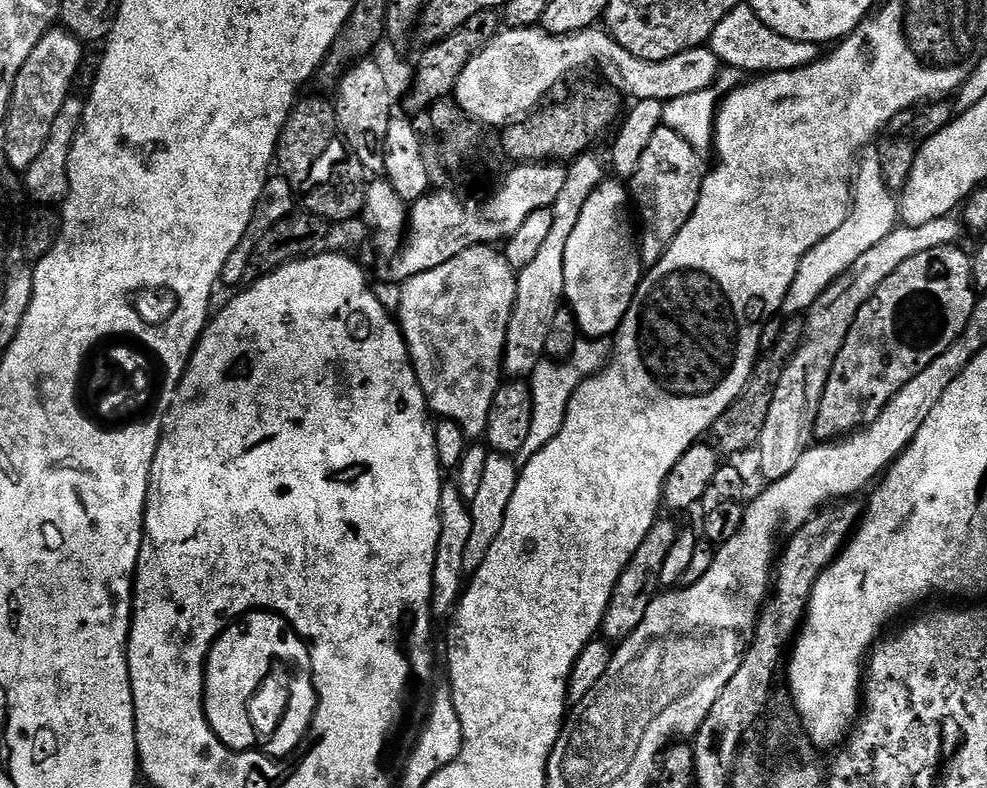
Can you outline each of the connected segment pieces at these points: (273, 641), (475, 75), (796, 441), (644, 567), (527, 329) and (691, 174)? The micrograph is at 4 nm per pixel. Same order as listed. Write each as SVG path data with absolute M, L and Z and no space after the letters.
M250 614L250 618L238 622L232 631L222 634L222 637L212 644L208 652L208 660L204 663L204 713L210 722L212 731L218 731L223 741L231 744L232 748L248 748L252 744L252 736L244 736L242 730L253 729L253 720L251 718L252 707L256 699L256 691L260 687L265 687L264 672L274 672L275 660L283 660L287 665L293 660L299 665L306 666L303 649L300 642L297 643L295 637L284 636L280 632L280 621L282 619L277 615L255 615Z
M539 26L508 28L499 32L474 58L470 58L470 62L466 64L466 70L462 70L462 78L458 78L456 83L454 101L467 119L481 126L503 130L509 124L517 123L537 111L545 103L544 95L554 91L556 84L562 83L571 72L580 72L583 68L592 67L600 68L608 79L605 81L625 97L633 96L633 101L656 99L667 102L690 94L698 94L702 90L713 87L717 83L716 71L721 71L722 65L708 46L674 54L674 58L666 60L634 58L630 50L618 46L618 42L614 42L614 38L600 26L587 28L569 36L552 36Z
M952 216L934 218L934 222L926 222L924 226L897 226L878 246L870 246L854 266L850 266L847 274L840 276L826 289L806 313L806 335L800 348L784 368L782 378L774 390L774 398L770 402L770 414L766 414L766 426L762 426L758 453L760 452L760 472L765 481L781 480L798 466L802 454L811 448L816 436L816 419L822 406L822 394L826 390L826 382L830 378L830 370L858 318L858 310L870 297L914 254L922 254L926 250L947 248L955 245L962 233L962 224Z
M657 519L650 534L646 534L646 542L642 542L642 546L638 548L634 558L622 572L622 578L618 578L618 582L614 586L614 594L608 603L602 625L602 636L605 641L619 642L630 634L634 634L634 630L638 630L638 626L642 622L642 617L646 615L650 602L658 595L662 566L665 565L666 554L670 554L670 548L674 546L678 535L678 528L664 519Z
M592 155L579 156L567 165L566 182L551 207L554 226L550 226L550 235L538 250L538 255L530 261L530 266L519 269L514 314L510 318L504 351L504 371L509 377L531 377L533 370L545 359L546 334L550 334L554 317L558 315L560 308L565 307L566 242L570 242L570 234L574 234L574 226L578 226L586 198L590 198L590 194L594 194L596 187L606 179L603 162Z
M661 126L638 160L636 172L630 179L630 200L633 205L636 203L636 212L640 215L638 247L645 265L660 261L674 238L678 238L682 226L686 226L690 214L694 214L706 175L704 159L682 134Z

